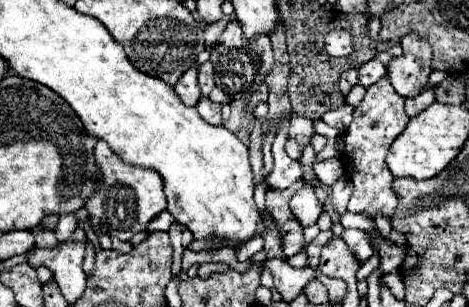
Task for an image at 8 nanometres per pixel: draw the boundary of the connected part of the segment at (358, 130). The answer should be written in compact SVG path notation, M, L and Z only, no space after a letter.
M388 77L378 81L374 87L368 87L362 103L354 107L352 123L342 137L344 149L340 155L340 159L346 165L346 175L354 185L352 197L348 201L350 213L366 213L370 217L382 213L386 219L394 215L398 197L392 189L394 175L386 165L386 155L392 141L404 131L406 123L408 123L408 115L404 113L404 97L396 95L394 87L388 83Z

